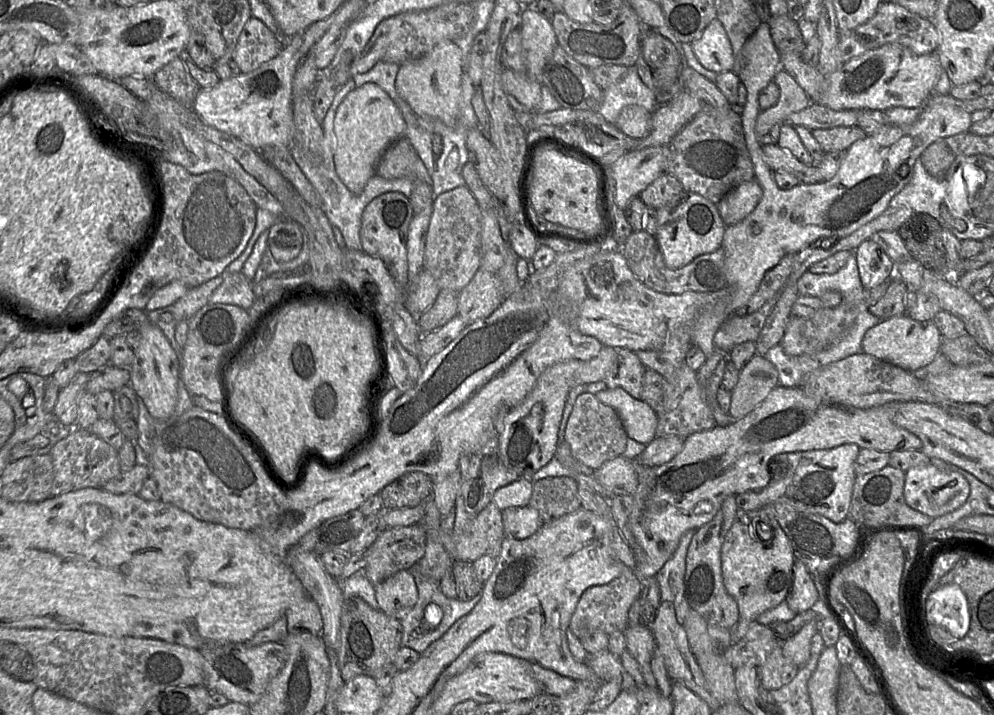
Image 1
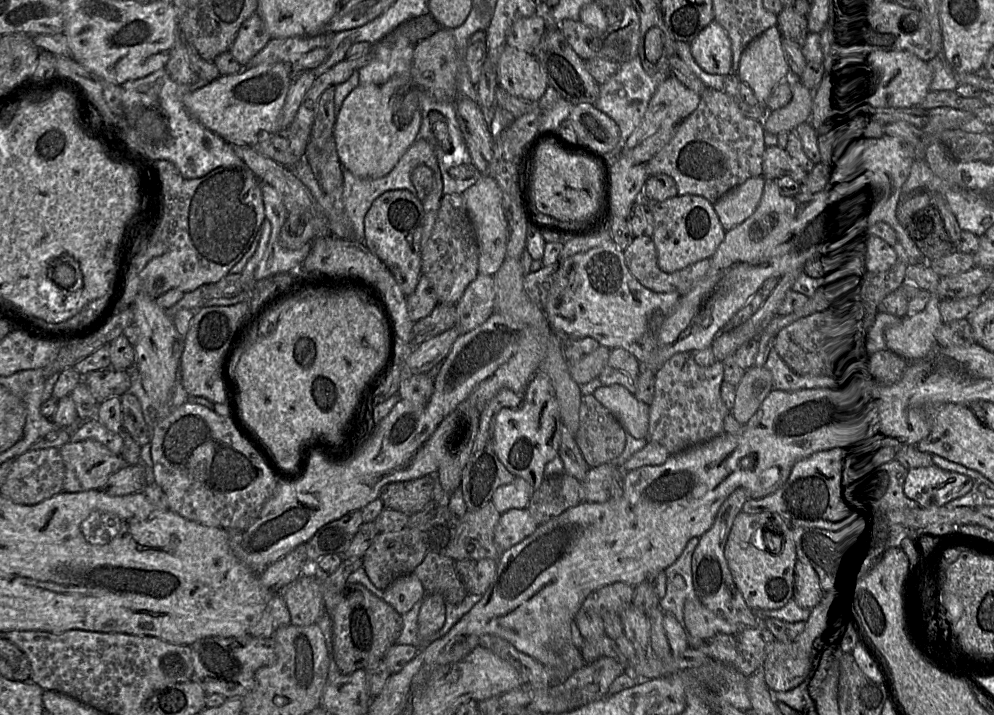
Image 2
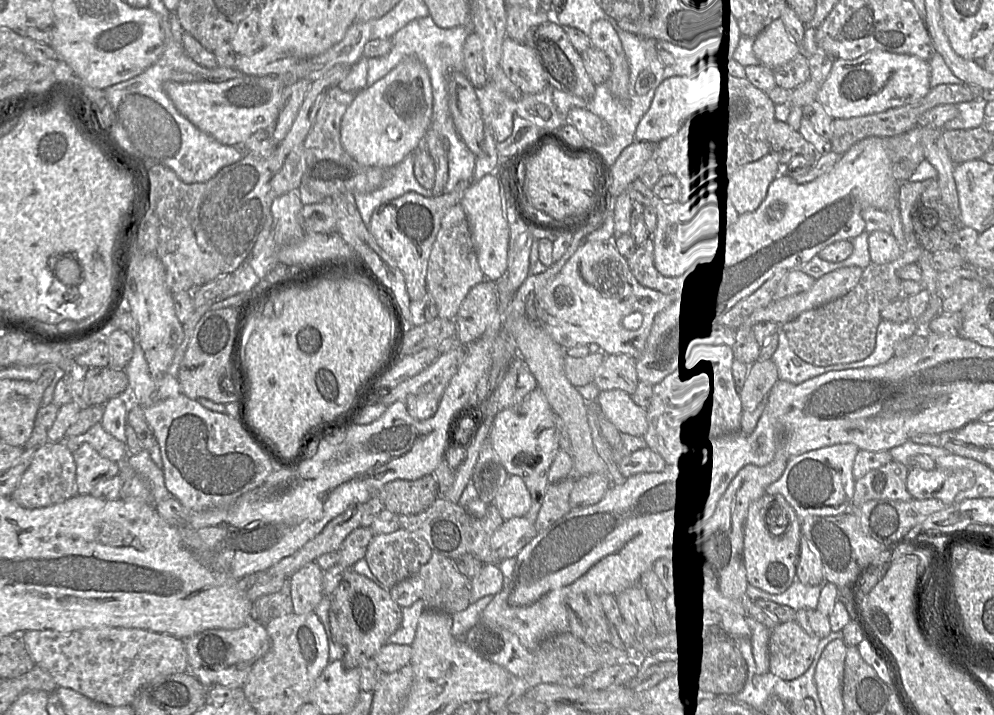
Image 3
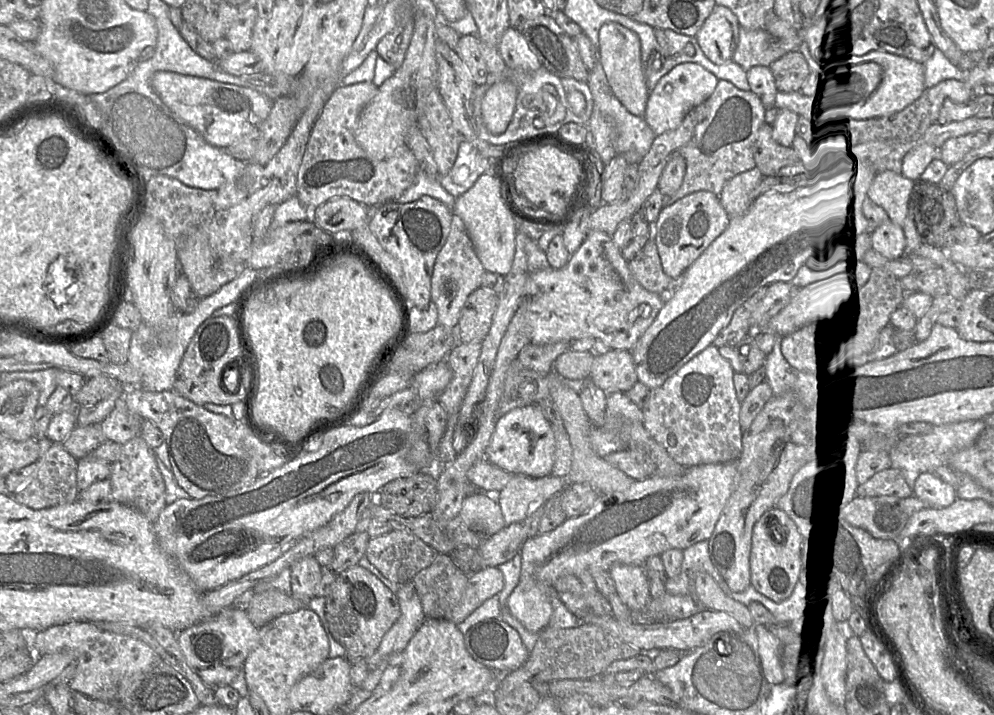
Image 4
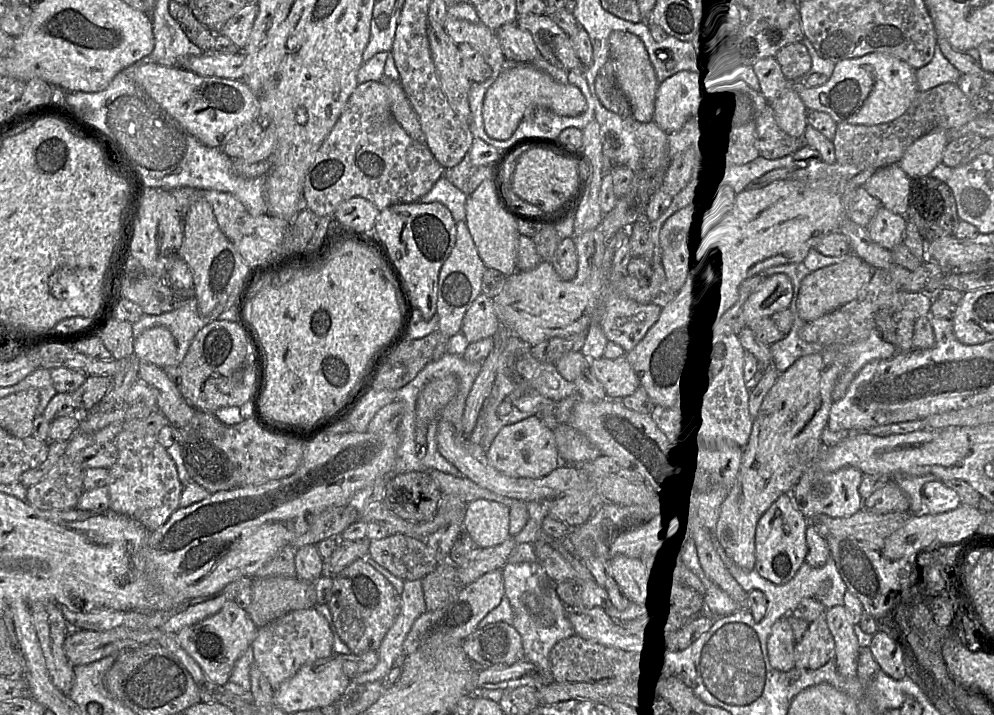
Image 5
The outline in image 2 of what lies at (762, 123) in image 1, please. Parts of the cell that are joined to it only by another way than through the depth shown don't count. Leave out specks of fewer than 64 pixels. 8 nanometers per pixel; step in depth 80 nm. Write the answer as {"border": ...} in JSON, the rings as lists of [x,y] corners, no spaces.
{"border":[[[789,73],[786,77],[792,91],[791,101],[784,107],[770,111],[763,124],[766,132],[779,134],[780,132],[794,131],[803,123],[809,122],[813,93],[803,85],[799,76]]]}

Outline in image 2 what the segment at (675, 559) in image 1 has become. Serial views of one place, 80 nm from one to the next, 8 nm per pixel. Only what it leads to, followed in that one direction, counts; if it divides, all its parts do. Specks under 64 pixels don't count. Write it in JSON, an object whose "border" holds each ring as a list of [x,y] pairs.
{"border":[[[699,538],[688,541],[680,557],[666,569],[666,594],[659,601],[659,606],[665,613],[672,614],[681,624],[684,622],[684,605],[688,598],[695,597],[692,587],[692,555]]]}

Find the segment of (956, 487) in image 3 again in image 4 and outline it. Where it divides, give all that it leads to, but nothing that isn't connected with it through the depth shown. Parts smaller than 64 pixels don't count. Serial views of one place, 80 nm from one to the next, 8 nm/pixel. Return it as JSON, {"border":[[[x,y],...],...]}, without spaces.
{"border":[[[930,472],[922,473],[917,477],[912,491],[913,495],[926,502],[928,507],[946,508],[957,499],[955,487]]]}

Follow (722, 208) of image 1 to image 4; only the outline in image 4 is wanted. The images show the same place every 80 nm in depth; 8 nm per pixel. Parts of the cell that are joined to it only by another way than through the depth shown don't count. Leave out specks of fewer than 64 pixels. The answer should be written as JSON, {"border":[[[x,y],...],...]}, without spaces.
{"border":[[[756,166],[729,179],[722,188],[720,199],[731,217],[743,213],[762,194],[762,175]]]}

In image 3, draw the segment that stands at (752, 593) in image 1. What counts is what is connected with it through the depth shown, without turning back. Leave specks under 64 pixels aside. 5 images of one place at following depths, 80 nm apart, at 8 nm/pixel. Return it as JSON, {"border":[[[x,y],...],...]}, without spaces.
{"border":[[[765,494],[753,502],[744,525],[743,562],[748,584],[769,594],[785,592],[795,580],[801,539],[801,520],[781,494]]]}

